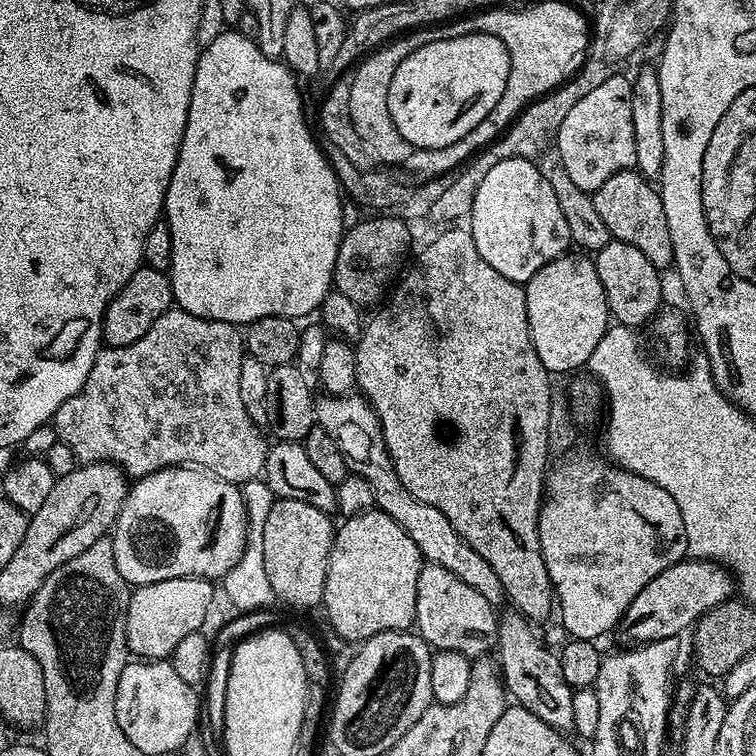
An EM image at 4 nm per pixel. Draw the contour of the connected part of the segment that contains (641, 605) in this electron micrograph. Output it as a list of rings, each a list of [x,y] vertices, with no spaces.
[[[685,558],[655,576],[634,598],[621,620],[625,643],[639,646],[650,641],[670,640],[691,629],[714,606],[729,599],[734,592],[734,578],[721,564],[709,560]]]

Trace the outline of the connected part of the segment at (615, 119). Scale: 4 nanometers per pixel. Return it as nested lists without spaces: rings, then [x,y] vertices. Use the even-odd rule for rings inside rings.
[[[613,74],[606,78],[606,82],[601,82],[590,94],[586,94],[572,107],[562,118],[562,126],[557,130],[554,137],[554,149],[560,155],[559,167],[570,174],[570,179],[578,186],[578,190],[586,193],[594,193],[602,182],[614,178],[627,168],[635,169],[636,155],[634,154],[634,117],[630,110],[630,98],[632,97],[632,80],[629,77]]]

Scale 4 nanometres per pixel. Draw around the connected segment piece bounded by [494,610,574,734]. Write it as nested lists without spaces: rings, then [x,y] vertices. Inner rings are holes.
[[[515,610],[499,617],[496,625],[495,655],[507,695],[512,696],[517,705],[530,714],[538,714],[546,726],[556,728],[565,734],[572,732],[574,726],[573,688],[562,678],[559,655],[551,652],[538,637],[532,633],[533,625],[524,615]]]

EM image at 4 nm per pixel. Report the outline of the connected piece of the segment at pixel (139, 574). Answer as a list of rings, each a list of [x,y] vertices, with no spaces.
[[[181,466],[178,468],[163,468],[149,476],[141,476],[129,487],[128,497],[124,499],[124,505],[118,514],[110,539],[114,546],[114,562],[118,562],[118,574],[122,574],[122,578],[128,585],[139,586],[162,582],[170,578],[186,578],[187,576],[201,576],[203,580],[219,581],[232,569],[234,562],[238,562],[238,558],[242,558],[247,533],[248,515],[244,505],[243,491],[237,485],[218,478],[213,472],[205,472],[203,468]]]

